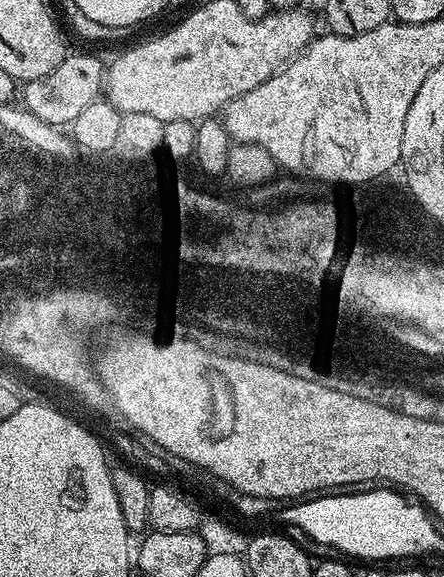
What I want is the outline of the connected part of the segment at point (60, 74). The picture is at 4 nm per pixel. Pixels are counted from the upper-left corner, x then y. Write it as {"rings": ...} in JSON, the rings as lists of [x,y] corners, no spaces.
{"rings":[[[74,52],[67,53],[63,58],[62,63],[56,67],[52,72],[48,72],[48,76],[37,78],[31,82],[25,83],[20,90],[20,98],[22,94],[21,105],[25,109],[30,110],[32,116],[38,116],[40,120],[47,122],[49,126],[57,126],[59,128],[73,123],[76,116],[80,116],[83,108],[88,108],[88,104],[99,101],[100,91],[104,86],[104,62],[98,58],[93,58],[90,54],[74,54]]]}

